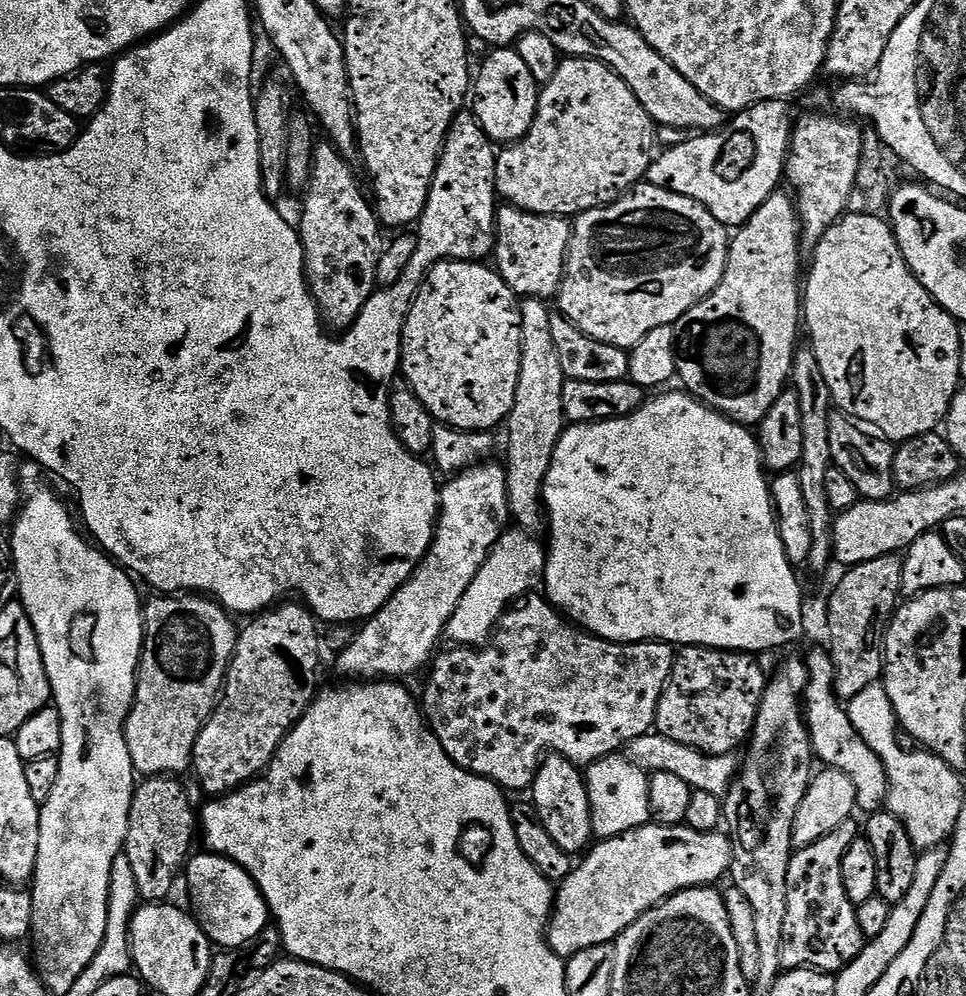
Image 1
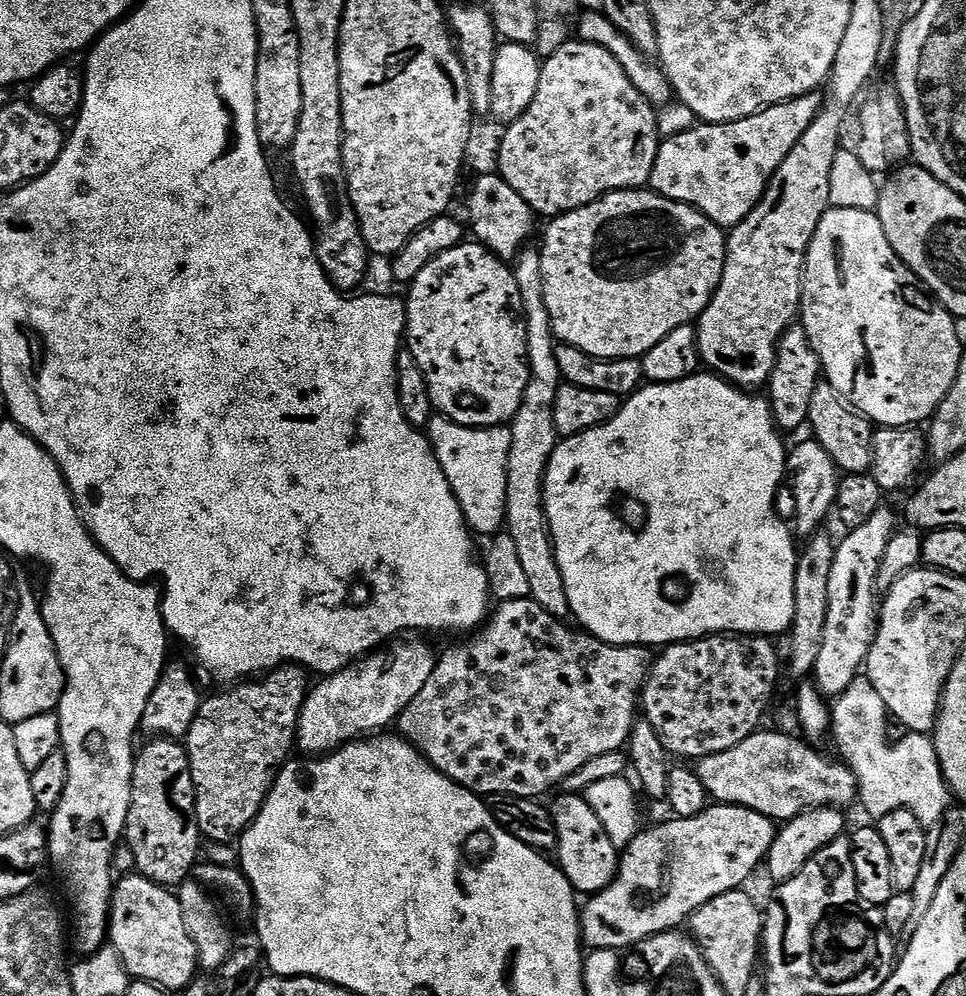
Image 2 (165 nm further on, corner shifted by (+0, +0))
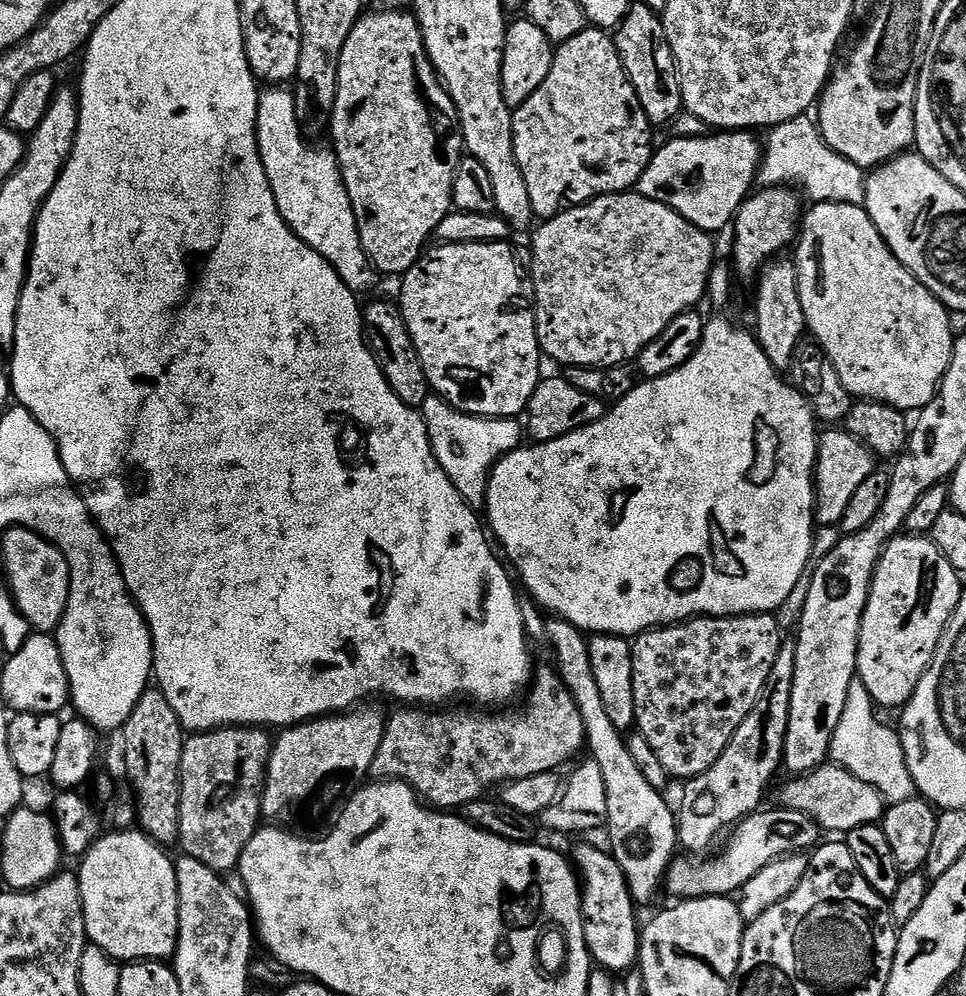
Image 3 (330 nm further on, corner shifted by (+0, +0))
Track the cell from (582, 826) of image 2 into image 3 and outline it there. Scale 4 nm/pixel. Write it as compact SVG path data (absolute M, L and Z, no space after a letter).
M580 844L577 846L573 852L570 852L571 859L574 861L574 867L580 878L580 905L584 911L584 941L588 943L588 954L592 957L593 961L599 967L605 968L607 972L613 974L625 974L637 967L638 961L640 959L640 933L642 931L641 925L638 923L636 925L636 911L638 911L637 905L634 903L630 890L628 889L628 879L626 874L622 874L622 866L618 866L618 862L612 857L611 851L605 850L604 852L600 848L595 848L592 844Z

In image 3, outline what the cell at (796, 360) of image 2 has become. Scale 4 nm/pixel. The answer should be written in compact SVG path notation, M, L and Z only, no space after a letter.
M777 258L759 273L760 285L756 288L756 328L754 335L759 340L766 358L776 368L791 369L796 353L806 336L808 323L802 310L802 298L798 294L798 274L795 259Z

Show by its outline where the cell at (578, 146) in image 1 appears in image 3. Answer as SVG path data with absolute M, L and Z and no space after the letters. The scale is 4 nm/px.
M587 26L580 33L575 34L564 44L559 45L552 53L552 65L550 74L546 74L546 82L526 98L526 102L512 114L512 133L514 134L514 154L518 158L518 166L522 166L522 178L526 178L526 187L530 190L530 206L533 217L541 221L552 219L553 216L563 212L564 209L578 204L587 204L598 196L609 196L612 192L626 192L635 189L640 175L646 170L646 166L652 160L654 143L652 144L653 125L646 118L646 110L642 110L642 102L638 102L638 94L630 82L630 78L624 69L624 63L620 52L616 49L615 39L607 31L595 26Z

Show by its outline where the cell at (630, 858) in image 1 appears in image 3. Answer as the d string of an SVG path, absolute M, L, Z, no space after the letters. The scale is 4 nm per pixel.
M775 807L751 812L736 825L723 847L711 858L677 855L668 868L667 891L669 888L680 900L693 900L699 896L732 896L739 893L744 884L750 882L750 878L754 878L758 870L762 870L762 866L770 866L770 862L778 857L811 853L822 840L822 830L814 822L814 818L798 810Z

